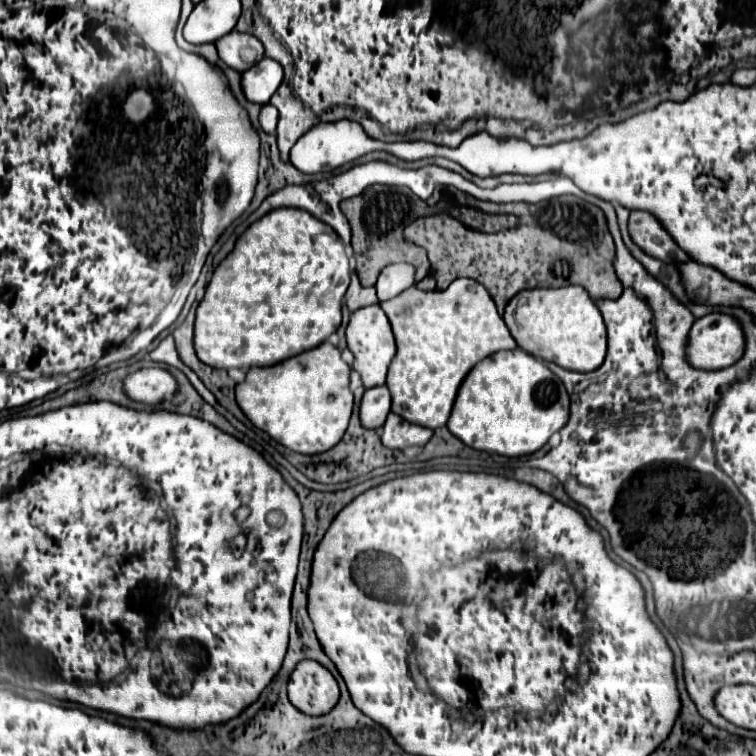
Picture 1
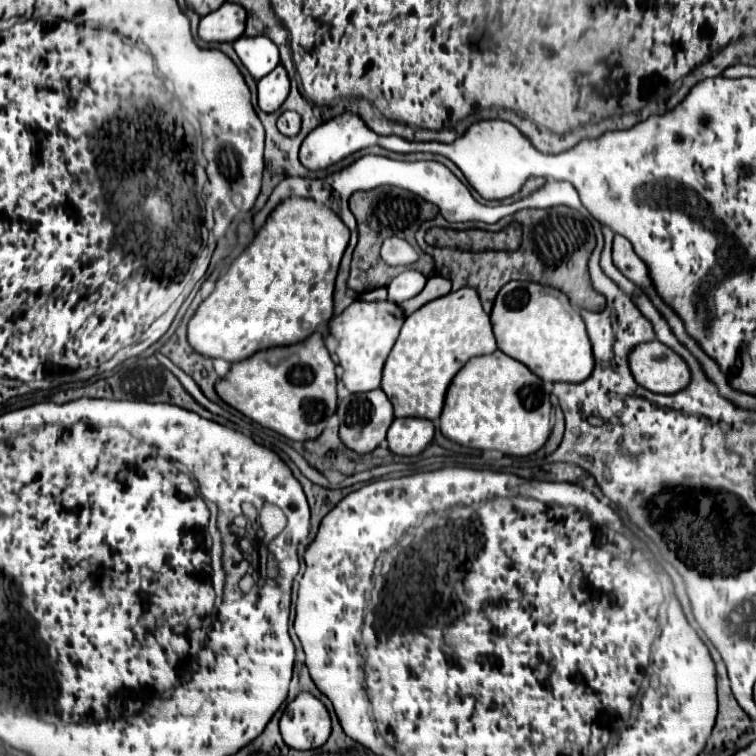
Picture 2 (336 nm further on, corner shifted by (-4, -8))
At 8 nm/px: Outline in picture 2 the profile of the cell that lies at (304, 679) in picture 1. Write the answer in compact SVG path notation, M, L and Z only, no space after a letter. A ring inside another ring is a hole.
M299 692L297 698L287 704L279 726L281 726L281 736L283 736L285 744L291 748L297 748L297 750L319 748L321 744L325 744L325 740L331 734L331 718L329 718L325 704L309 692Z

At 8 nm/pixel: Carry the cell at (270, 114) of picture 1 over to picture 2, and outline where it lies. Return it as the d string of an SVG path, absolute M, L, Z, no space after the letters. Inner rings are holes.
M283 112L277 120L277 128L285 136L297 136L299 126L301 126L301 120L299 120L297 112Z

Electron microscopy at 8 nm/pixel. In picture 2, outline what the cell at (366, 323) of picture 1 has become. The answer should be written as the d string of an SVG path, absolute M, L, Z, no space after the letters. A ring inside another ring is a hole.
M355 300L343 314L331 320L331 334L339 342L335 354L343 366L343 384L351 392L375 390L381 384L383 364L399 336L399 330L405 322L403 310L393 302L365 302Z

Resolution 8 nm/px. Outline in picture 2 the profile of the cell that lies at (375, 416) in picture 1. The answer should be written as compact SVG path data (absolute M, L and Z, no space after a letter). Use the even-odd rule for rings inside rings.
M381 388L369 390L369 392L359 392L359 394L353 394L349 400L343 400L339 404L339 420L341 420L339 436L341 436L343 444L347 444L347 448L351 448L359 454L371 452L387 436L387 430L393 422L393 406Z

